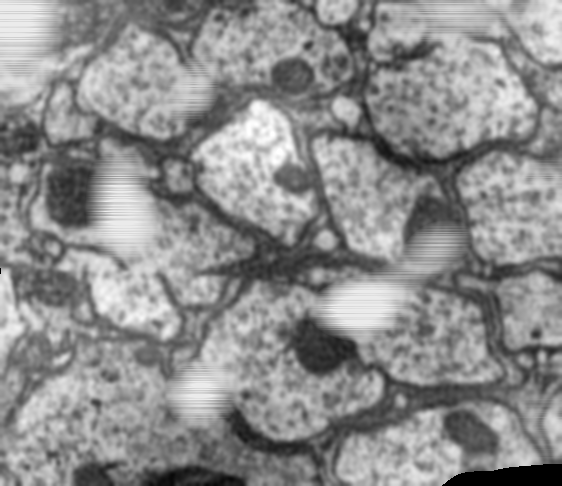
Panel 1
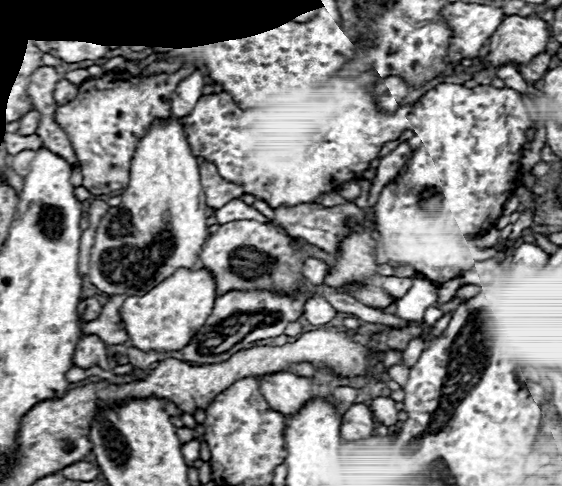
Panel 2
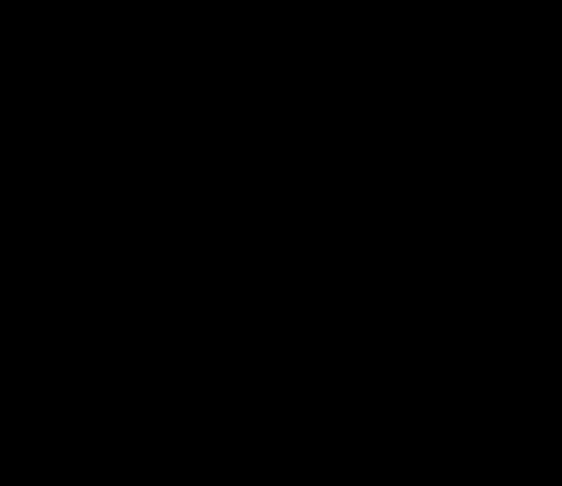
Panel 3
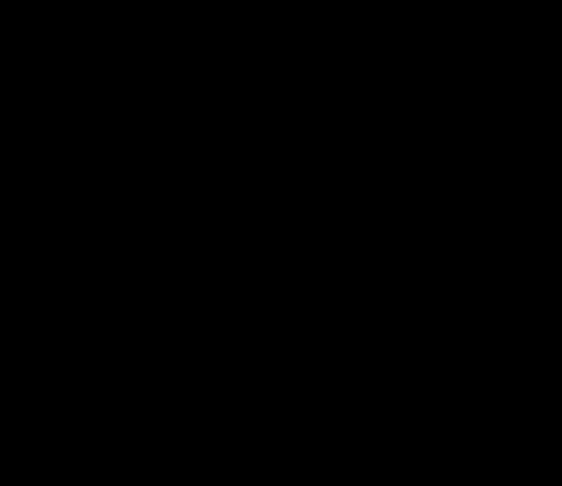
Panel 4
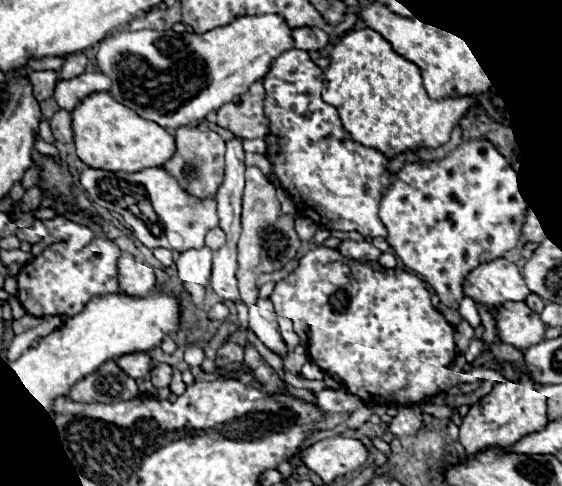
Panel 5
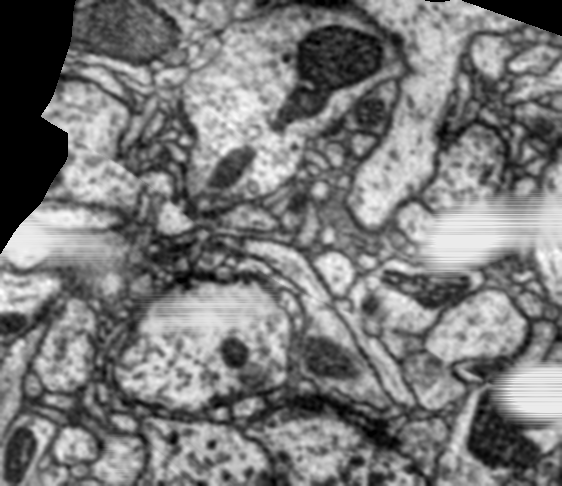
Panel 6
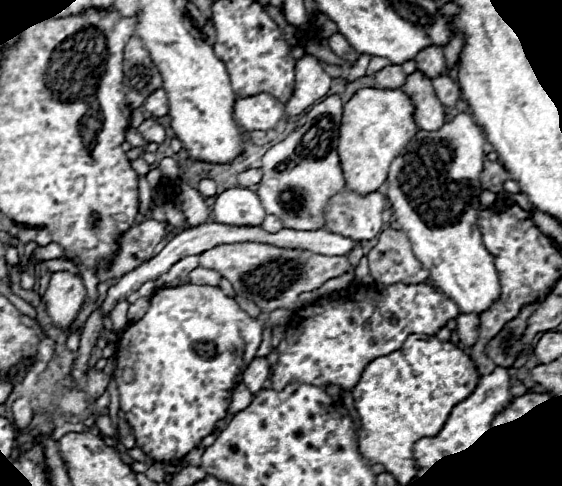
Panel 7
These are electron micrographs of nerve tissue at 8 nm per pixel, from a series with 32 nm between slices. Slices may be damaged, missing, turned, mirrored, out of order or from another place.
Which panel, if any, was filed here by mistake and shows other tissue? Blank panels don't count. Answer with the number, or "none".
1

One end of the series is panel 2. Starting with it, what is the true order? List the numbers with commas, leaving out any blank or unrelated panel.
2, 5, 6, 7

